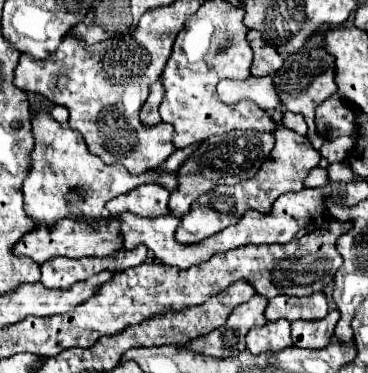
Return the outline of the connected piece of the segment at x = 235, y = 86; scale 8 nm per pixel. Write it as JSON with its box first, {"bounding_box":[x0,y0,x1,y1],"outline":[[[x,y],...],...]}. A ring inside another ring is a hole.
{"bounding_box":[217,76,281,110],"outline":[[[249,76],[247,80],[221,80],[217,84],[219,100],[235,104],[239,100],[253,100],[263,110],[281,108],[279,92],[275,90],[273,76]]]}

